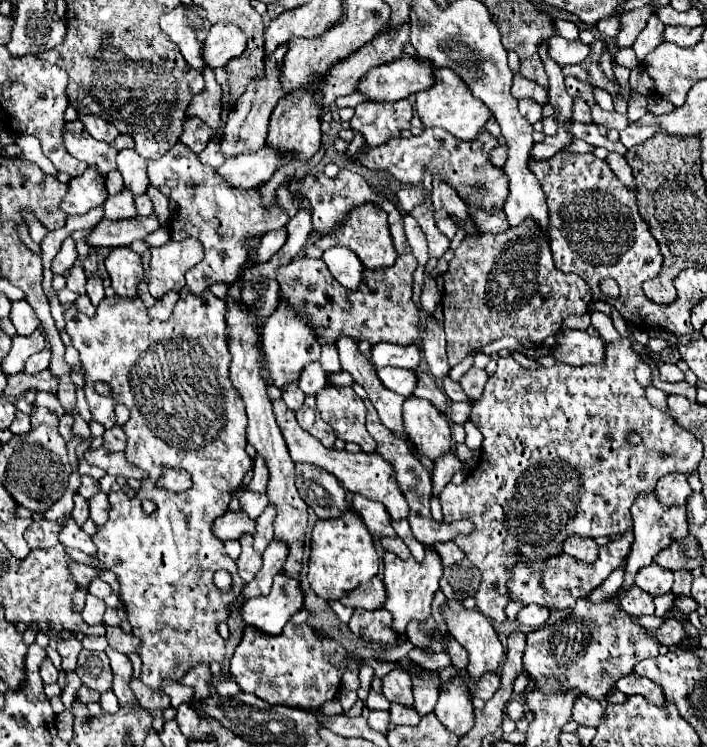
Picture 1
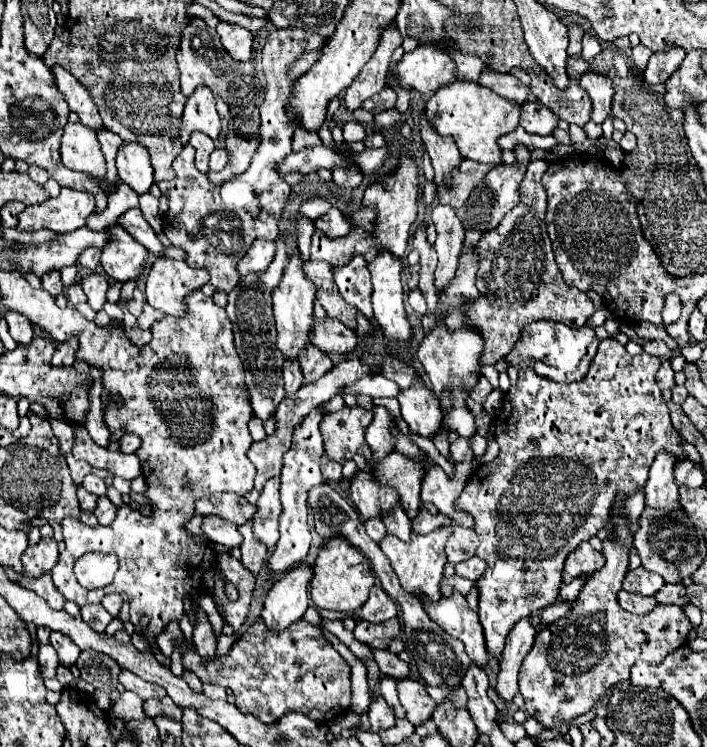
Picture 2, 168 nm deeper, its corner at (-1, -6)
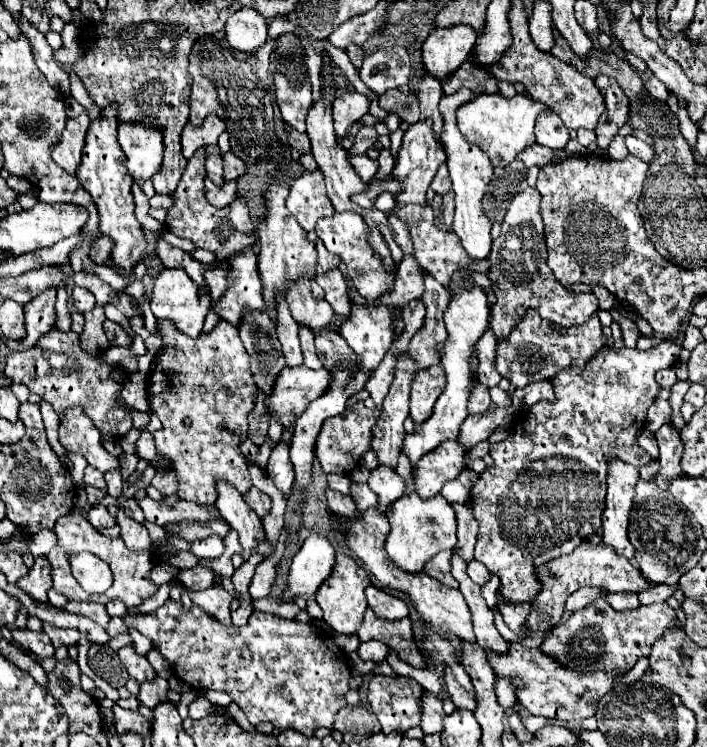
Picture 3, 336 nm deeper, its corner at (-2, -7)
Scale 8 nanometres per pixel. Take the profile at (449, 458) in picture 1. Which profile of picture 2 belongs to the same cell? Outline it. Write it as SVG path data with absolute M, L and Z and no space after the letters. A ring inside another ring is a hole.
M460 437L460 439L456 439L456 441L452 441L450 443L450 455L448 455L448 459L452 461L452 463L468 463L468 461L472 461L474 459L474 455L472 455L472 449L468 449L468 439L464 439L464 437Z

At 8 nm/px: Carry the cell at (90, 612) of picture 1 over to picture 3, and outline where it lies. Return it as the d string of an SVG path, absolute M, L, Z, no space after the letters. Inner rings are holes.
M69 600L67 606L65 606L65 610L67 610L67 612L73 612L73 614L87 616L89 620L101 624L103 628L105 628L107 622L109 622L109 614L107 614L105 606L103 606L103 604L97 604L97 602L71 602L71 600Z

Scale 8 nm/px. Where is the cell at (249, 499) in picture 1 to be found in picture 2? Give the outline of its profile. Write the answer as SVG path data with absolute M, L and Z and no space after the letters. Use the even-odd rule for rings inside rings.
M216 493L196 501L196 515L218 515L236 525L244 525L256 515L256 505L248 503L242 495Z

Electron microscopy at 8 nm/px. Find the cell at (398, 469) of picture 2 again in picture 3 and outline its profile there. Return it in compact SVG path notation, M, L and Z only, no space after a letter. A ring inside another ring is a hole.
M447 440L429 456L423 456L417 462L417 478L415 488L421 498L431 498L437 492L441 492L443 484L449 480L455 480L461 470L467 466L469 448L461 448L459 440Z

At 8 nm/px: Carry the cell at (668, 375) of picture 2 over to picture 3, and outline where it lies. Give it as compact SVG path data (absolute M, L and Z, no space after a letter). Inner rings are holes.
M667 368L667 370L659 370L657 372L657 384L663 386L663 388L671 388L675 382L677 382L677 376L673 372L673 368Z

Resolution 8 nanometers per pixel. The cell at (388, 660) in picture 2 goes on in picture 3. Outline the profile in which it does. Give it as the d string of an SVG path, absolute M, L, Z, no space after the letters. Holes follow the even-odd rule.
M371 640L371 642L363 642L363 644L357 648L357 654L359 654L359 658L363 658L363 660L379 662L379 660L385 660L385 658L387 658L389 648L387 648L385 644L381 644L381 642Z

